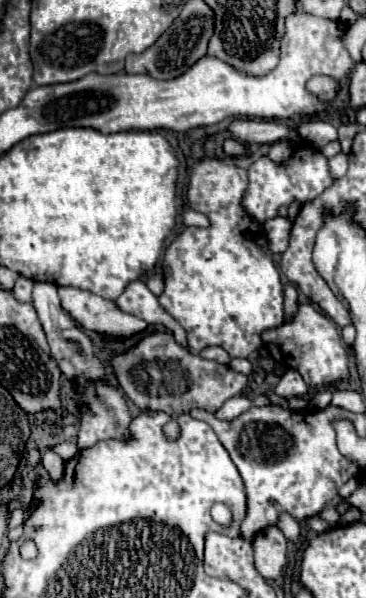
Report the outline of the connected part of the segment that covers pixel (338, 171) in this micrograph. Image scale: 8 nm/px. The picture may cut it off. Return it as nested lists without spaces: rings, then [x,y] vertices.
[[[338,155],[338,159],[328,161],[328,167],[330,167],[330,175],[332,175],[332,179],[340,179],[340,177],[344,177],[344,175],[346,175],[346,169],[348,169],[346,155]]]

